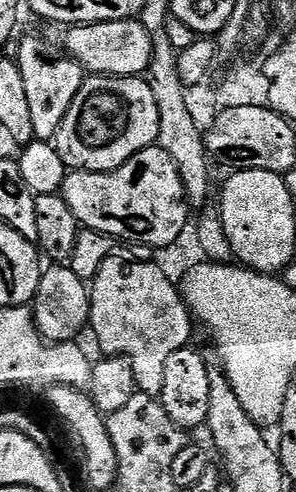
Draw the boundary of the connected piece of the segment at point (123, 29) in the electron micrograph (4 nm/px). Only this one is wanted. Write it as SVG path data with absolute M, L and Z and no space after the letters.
M139 20L73 24L68 30L68 57L78 62L82 71L90 75L131 78L144 75L149 69L153 55L153 35L145 31Z

